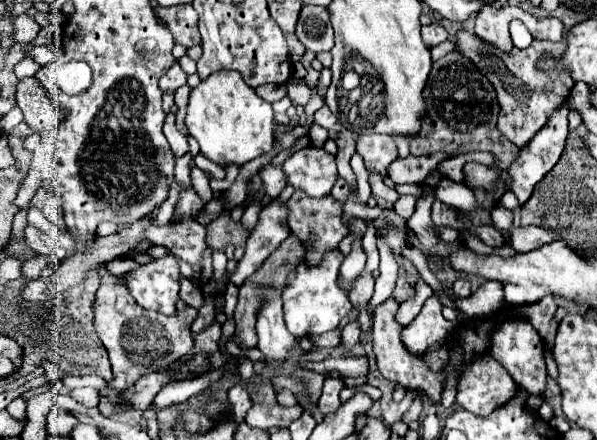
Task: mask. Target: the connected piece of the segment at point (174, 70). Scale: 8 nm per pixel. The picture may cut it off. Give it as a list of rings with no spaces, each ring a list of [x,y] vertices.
[[[175,61],[175,63],[171,65],[171,69],[159,79],[161,91],[175,91],[175,89],[179,89],[179,87],[185,85],[185,83],[187,83],[187,75],[185,75],[185,71],[181,69],[179,61]]]

